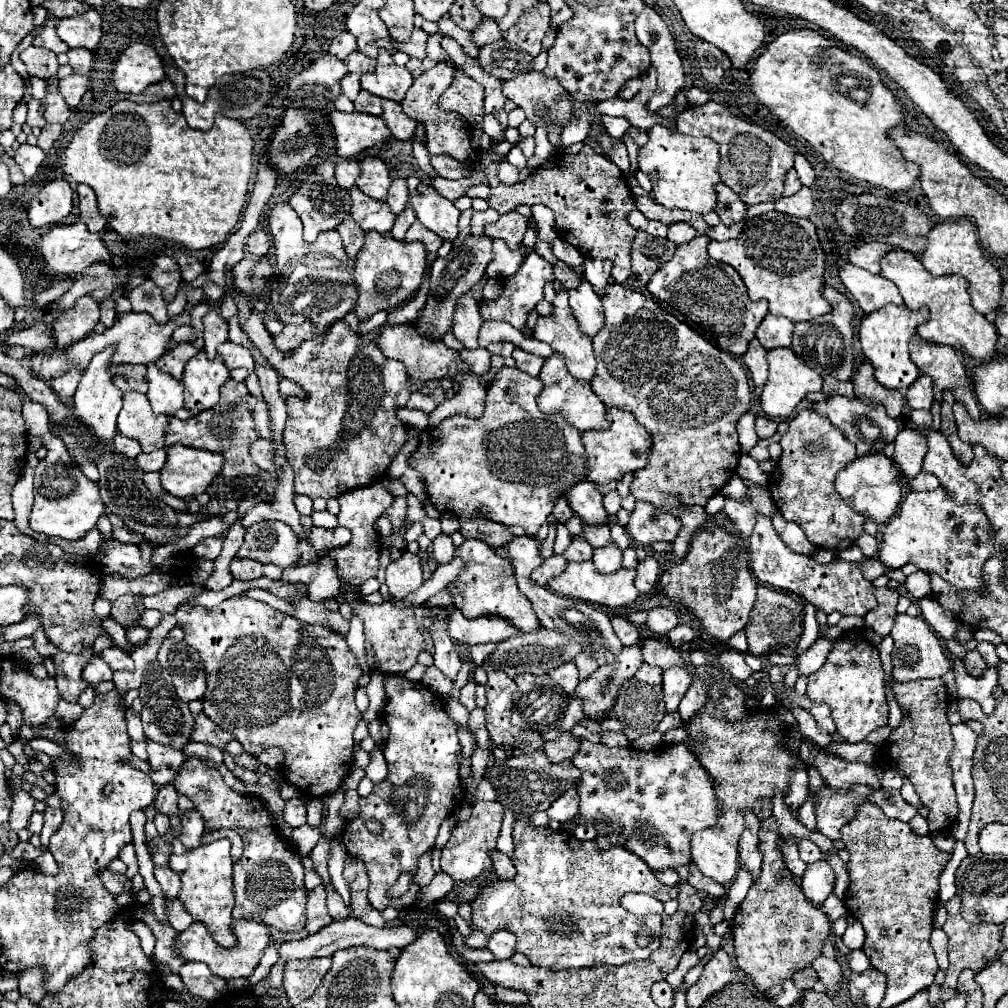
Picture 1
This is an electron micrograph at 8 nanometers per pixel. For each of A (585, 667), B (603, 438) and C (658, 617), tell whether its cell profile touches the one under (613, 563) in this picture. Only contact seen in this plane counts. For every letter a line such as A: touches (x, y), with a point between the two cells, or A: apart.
A: apart
B: apart
C: apart

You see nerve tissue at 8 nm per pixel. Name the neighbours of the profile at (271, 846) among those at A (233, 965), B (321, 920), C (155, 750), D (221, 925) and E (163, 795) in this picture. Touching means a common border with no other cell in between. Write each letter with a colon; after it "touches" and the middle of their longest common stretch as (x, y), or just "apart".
A: touches (252, 918)
B: touches (305, 909)
C: touches (178, 769)
D: touches (232, 891)
E: touches (175, 789)

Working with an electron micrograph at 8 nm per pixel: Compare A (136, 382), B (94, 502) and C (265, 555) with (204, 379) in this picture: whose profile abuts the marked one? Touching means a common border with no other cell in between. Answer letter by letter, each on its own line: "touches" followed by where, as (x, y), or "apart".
A: apart
B: apart
C: apart

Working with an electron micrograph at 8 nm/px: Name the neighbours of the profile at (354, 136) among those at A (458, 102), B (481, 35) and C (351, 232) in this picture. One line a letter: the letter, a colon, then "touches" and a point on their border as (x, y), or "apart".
A: apart
B: apart
C: apart

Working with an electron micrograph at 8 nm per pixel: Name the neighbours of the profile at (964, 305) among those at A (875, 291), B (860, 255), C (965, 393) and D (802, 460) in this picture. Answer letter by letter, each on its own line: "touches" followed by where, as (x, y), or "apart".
A: touches (896, 287)
B: touches (880, 259)
C: touches (939, 343)
D: apart

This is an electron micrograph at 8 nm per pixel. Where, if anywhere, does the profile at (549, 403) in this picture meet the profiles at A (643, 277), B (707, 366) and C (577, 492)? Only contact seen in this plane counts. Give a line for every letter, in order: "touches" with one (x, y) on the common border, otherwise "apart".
A: apart
B: touches (597, 395)
C: apart

